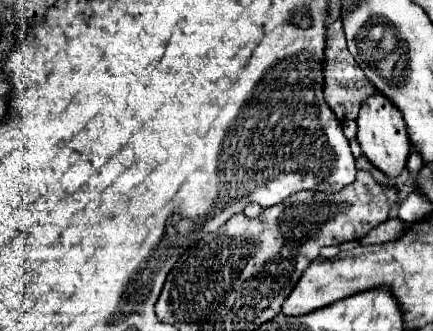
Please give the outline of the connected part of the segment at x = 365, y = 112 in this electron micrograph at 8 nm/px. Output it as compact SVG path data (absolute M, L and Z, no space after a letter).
M378 90L360 106L360 114L358 114L358 142L362 146L362 154L376 166L380 168L384 174L388 174L390 178L396 178L402 168L406 166L408 154L410 154L410 140L408 140L408 132L406 132L406 124L402 120L402 114L398 108L394 108L394 104L380 94Z

